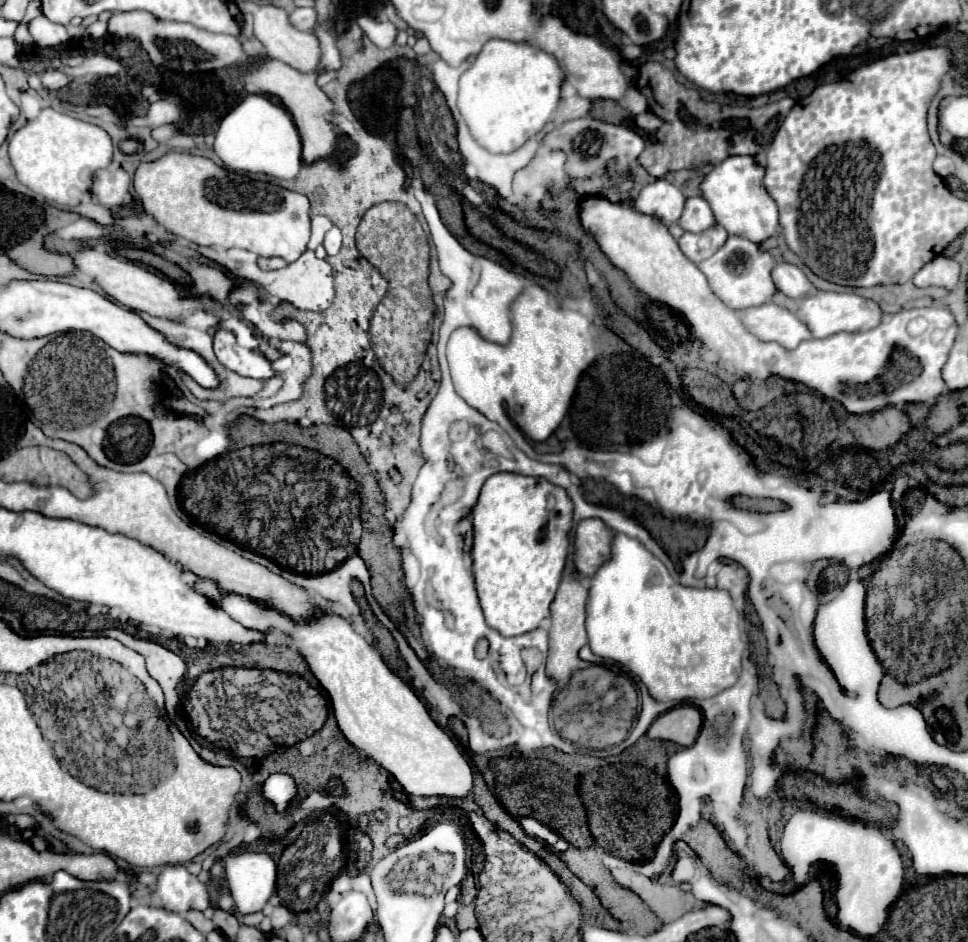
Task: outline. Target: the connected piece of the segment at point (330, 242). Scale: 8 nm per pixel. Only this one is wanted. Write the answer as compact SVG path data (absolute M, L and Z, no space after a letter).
M331 227L325 235L325 241L323 241L323 247L327 251L327 255L337 255L339 247L341 247L341 233L337 227Z

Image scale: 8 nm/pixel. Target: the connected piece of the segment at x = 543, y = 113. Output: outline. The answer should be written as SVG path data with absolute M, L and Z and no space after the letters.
M491 39L485 43L473 65L461 75L457 107L471 129L471 135L493 153L511 153L529 135L539 133L561 99L563 71L541 47Z

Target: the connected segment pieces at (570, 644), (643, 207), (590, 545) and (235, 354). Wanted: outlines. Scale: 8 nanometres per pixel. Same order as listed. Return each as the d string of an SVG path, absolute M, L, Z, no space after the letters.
M567 567L565 575L559 583L557 595L551 603L551 629L549 629L549 659L547 659L547 673L559 681L559 685L567 685L571 675L577 669L585 669L589 663L577 657L579 649L587 645L587 631L585 631L585 617L587 617L587 597L589 589L583 587L581 577L577 575L575 567Z
M657 179L655 183L645 185L641 189L633 207L641 211L643 215L651 215L659 219L661 223L669 225L681 217L683 207L685 207L685 195L671 181Z
M585 519L585 523L579 523L575 567L581 575L595 575L597 569L611 559L611 539L613 533L601 523L601 519Z
M217 327L213 335L213 349L219 363L239 375L257 377L257 379L269 379L277 375L271 361L263 353L237 345L235 335L225 327Z

